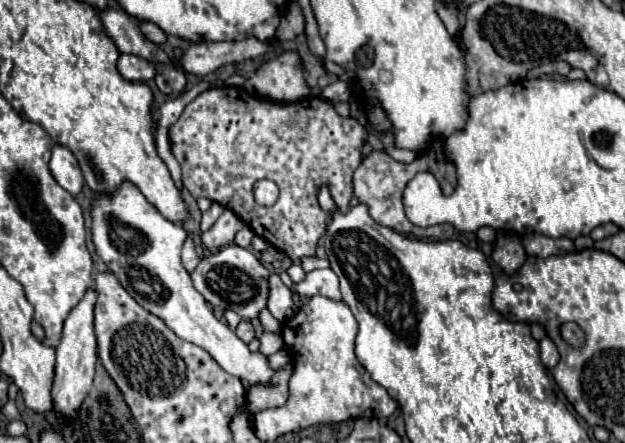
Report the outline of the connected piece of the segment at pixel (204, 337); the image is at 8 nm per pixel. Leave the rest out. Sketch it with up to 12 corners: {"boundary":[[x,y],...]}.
{"boundary":[[136,186],[92,204],[98,256],[126,292],[222,370],[272,366],[222,324],[180,262],[188,232]]}

